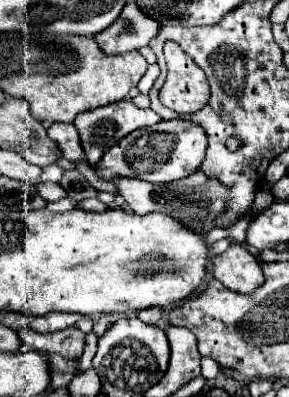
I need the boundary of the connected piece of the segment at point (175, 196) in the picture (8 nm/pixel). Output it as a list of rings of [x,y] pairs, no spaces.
[[[201,171],[167,185],[153,185],[129,177],[115,177],[115,185],[117,185],[117,193],[127,201],[127,205],[137,215],[163,211],[165,215],[175,215],[175,219],[183,219],[183,223],[191,223],[191,227],[199,227],[201,231],[211,227],[211,215],[219,215],[219,211],[223,211],[223,199],[227,199],[227,191],[223,191],[219,183],[207,179]]]

